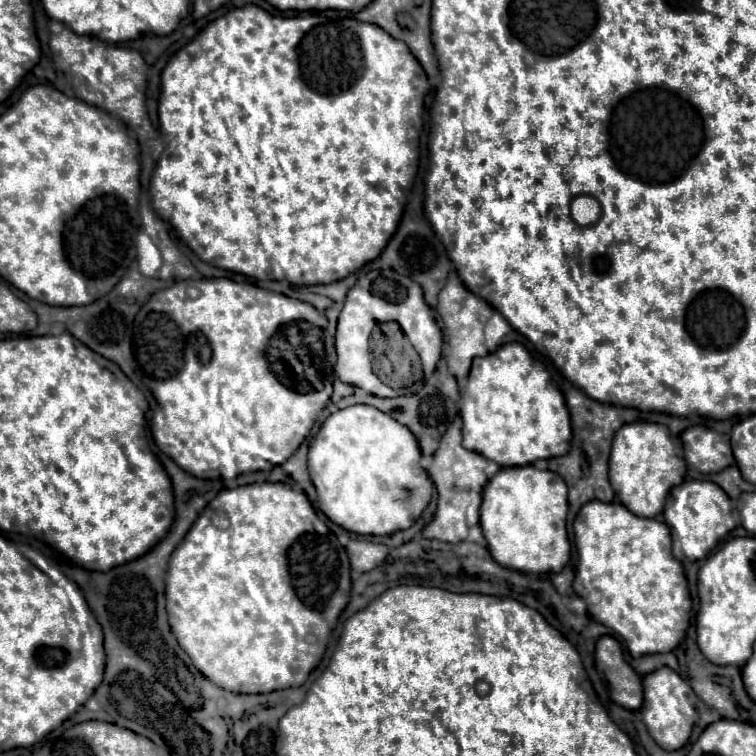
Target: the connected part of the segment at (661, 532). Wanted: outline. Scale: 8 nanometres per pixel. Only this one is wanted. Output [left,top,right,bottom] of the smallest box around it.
[573,502,693,658]

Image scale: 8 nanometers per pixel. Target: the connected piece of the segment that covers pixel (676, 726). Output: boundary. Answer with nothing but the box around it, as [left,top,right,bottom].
[641,666,697,750]

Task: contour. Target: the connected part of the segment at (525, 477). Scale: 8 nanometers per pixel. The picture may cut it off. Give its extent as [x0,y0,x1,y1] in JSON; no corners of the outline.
[479,466,571,574]

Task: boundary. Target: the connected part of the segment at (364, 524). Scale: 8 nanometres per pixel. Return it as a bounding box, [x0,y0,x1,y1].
[309,404,433,536]

